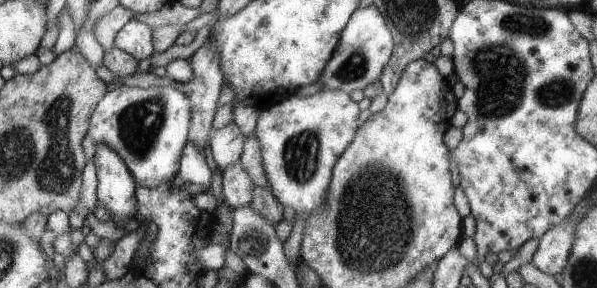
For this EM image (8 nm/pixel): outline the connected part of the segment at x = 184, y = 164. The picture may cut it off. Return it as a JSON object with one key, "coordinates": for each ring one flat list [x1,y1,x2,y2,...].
{"coordinates":[[188,140,184,146,181,164,176,175,176,183,200,184,204,192,210,191,212,172,206,162,204,150]]}

